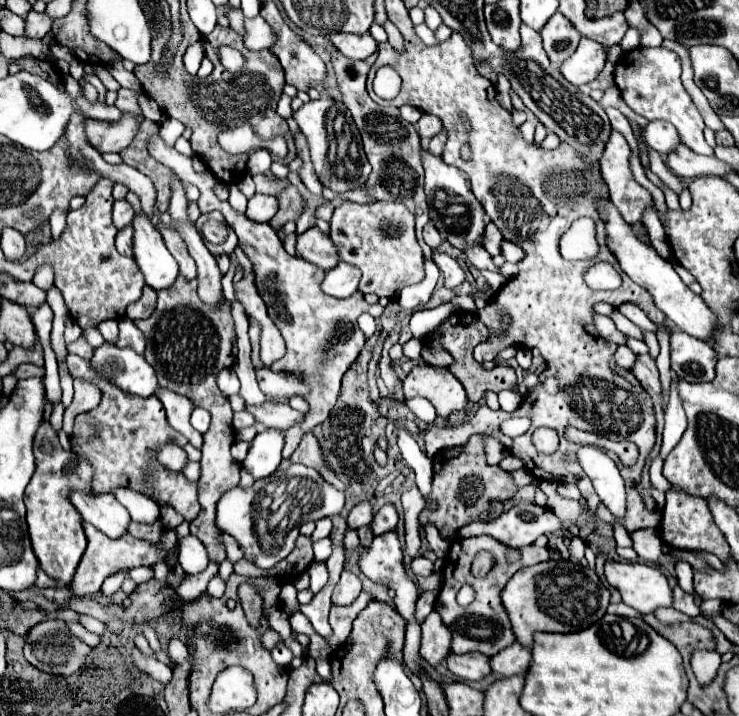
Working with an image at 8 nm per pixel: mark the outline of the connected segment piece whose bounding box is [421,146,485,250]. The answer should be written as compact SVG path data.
M421 146L421 158L425 168L425 194L427 194L429 214L435 228L443 234L443 238L447 238L459 250L463 250L469 244L481 242L483 228L485 228L485 220L483 220L485 212L479 200L471 192L467 174L455 166L443 164L443 158L431 154L425 146Z

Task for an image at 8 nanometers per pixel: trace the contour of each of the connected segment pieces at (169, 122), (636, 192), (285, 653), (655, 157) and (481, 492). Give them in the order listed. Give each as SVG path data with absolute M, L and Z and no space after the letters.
M167 117L159 123L159 134L165 143L173 147L175 141L183 134L185 126L174 118Z
M617 130L611 132L601 156L601 174L609 186L609 196L627 224L641 222L643 210L653 206L651 194L637 184L629 166L629 144Z
M285 644L275 646L275 648L271 650L271 654L273 654L273 660L275 660L279 666L289 666L289 664L291 664L291 660L295 658L295 656L293 656L293 652L291 652Z
M647 146L647 154L649 154L649 170L655 172L675 194L681 194L681 192L683 192L683 184L681 184L681 180L665 166L661 154L659 154L657 150L649 148L649 146Z
M481 434L471 436L467 448L451 448L443 450L433 458L433 490L429 494L431 500L439 504L435 512L423 510L421 522L433 522L441 534L441 538L453 536L461 526L471 524L475 520L489 520L491 502L505 502L513 498L517 486L509 472L499 466L489 466L485 460L485 444Z

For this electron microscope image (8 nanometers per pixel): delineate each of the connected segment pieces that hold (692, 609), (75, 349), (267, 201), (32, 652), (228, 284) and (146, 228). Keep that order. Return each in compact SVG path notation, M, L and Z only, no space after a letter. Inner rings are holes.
M675 586L675 600L673 600L673 606L675 606L679 612L687 614L690 618L700 615L700 609L695 604L693 596L687 594L687 592L683 592L679 586Z
M83 338L67 344L67 350L69 350L71 354L81 356L81 358L91 358L91 352L93 352L93 348L91 348L91 346L87 344L87 340L83 340Z
M255 194L253 198L249 198L249 204L247 204L247 216L255 222L269 222L275 212L277 212L277 198L275 196L267 196L267 194Z
M43 620L37 626L33 626L25 638L25 658L35 668L49 674L61 674L61 676L75 674L79 668L83 668L89 652L91 652L91 646L81 642L77 636L73 636L63 620Z
M233 254L230 255L229 257L230 257L231 265L230 265L229 271L223 276L221 283L222 283L223 294L225 296L225 299L228 301L231 301L236 299L234 284L233 284L233 277L237 266L237 260Z
M145 214L135 216L133 228L135 228L135 238L133 238L135 260L139 264L139 270L145 276L147 286L151 286L157 292L169 288L175 282L179 270L177 270L175 258L163 244L161 234Z

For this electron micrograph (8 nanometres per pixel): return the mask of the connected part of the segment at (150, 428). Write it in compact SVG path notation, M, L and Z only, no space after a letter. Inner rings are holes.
M101 380L97 388L103 394L99 406L91 412L75 416L73 434L69 438L71 450L79 456L87 456L87 460L91 460L95 468L93 492L107 494L119 486L125 486L149 496L159 506L171 506L185 520L193 520L199 514L197 484L187 482L183 474L171 472L155 462L155 452L161 444L187 444L187 440L167 424L159 398L127 396L125 392L119 392L119 388L115 388L113 384L107 384L107 380ZM95 430L99 430L97 438L93 436Z

